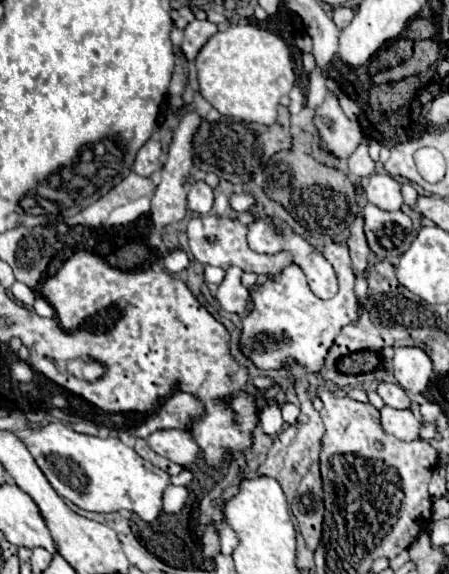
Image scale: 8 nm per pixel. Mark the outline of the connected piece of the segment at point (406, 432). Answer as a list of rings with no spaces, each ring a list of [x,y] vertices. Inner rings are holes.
[[[385,406],[381,410],[381,426],[385,432],[397,436],[399,440],[417,440],[421,430],[421,420],[411,410],[395,410]]]

